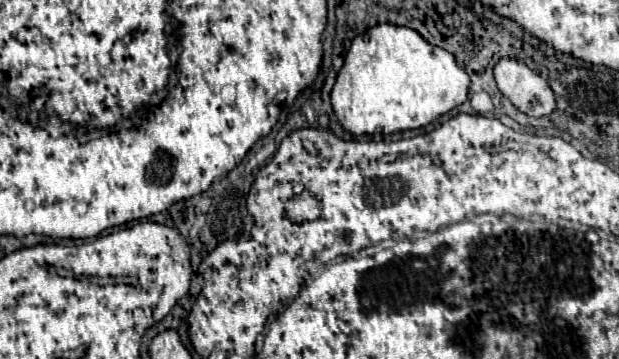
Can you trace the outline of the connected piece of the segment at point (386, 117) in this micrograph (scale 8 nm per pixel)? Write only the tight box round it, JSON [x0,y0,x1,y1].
[331,24,469,136]

